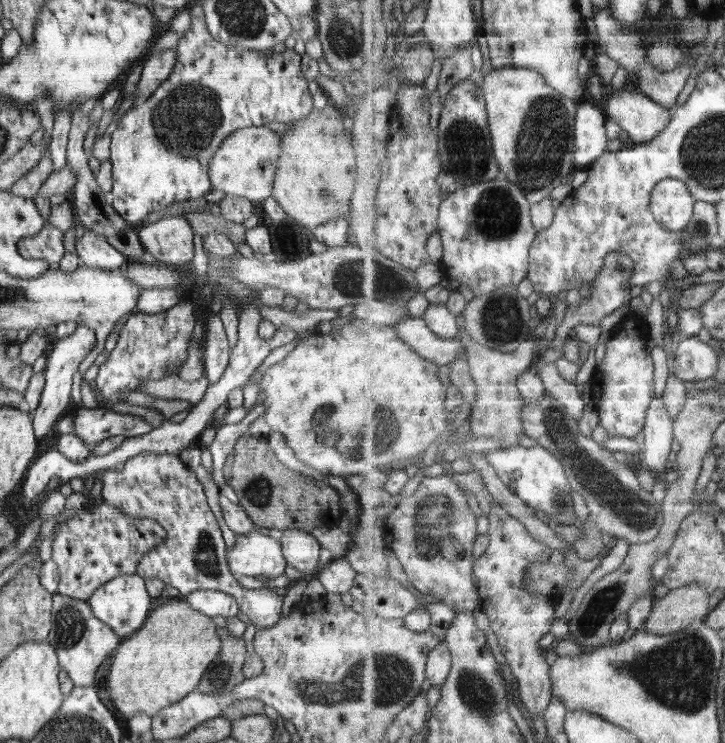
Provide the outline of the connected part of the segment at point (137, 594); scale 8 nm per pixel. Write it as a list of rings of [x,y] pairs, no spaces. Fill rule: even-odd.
[[[138,573],[120,575],[95,590],[94,594],[87,600],[88,605],[94,611],[94,615],[102,620],[104,624],[108,624],[119,638],[124,638],[124,636],[130,636],[132,632],[137,632],[142,628],[148,618],[148,614],[150,614],[152,597],[148,594],[148,589],[146,589],[146,583],[144,582],[145,580]]]

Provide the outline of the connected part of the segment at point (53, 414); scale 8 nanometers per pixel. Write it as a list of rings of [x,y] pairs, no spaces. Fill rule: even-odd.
[[[77,325],[75,331],[66,338],[57,339],[53,341],[52,352],[47,354],[46,368],[43,371],[45,376],[45,387],[42,389],[42,394],[38,407],[30,412],[33,422],[34,433],[36,433],[36,440],[38,442],[46,437],[54,426],[54,422],[59,420],[60,416],[64,414],[64,410],[68,408],[72,395],[72,380],[74,374],[80,368],[80,364],[84,362],[84,358],[92,352],[96,344],[96,333],[94,330],[86,325]]]

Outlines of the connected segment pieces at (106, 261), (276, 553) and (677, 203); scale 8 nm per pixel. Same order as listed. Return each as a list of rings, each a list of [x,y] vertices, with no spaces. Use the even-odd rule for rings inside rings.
[[[90,229],[76,240],[75,248],[80,264],[86,267],[110,271],[128,263],[127,257],[108,243],[106,237]]]
[[[256,529],[236,538],[233,549],[228,551],[226,548],[229,568],[234,576],[265,576],[275,579],[285,574],[287,563],[281,542],[264,536]]]
[[[666,179],[656,187],[652,209],[664,226],[681,231],[694,222],[698,201],[686,181]]]

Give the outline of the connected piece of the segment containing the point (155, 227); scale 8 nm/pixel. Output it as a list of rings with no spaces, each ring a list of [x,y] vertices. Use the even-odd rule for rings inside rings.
[[[184,216],[163,217],[154,223],[147,222],[138,230],[138,236],[145,250],[161,264],[169,266],[192,264],[192,258],[194,258],[193,227]]]

